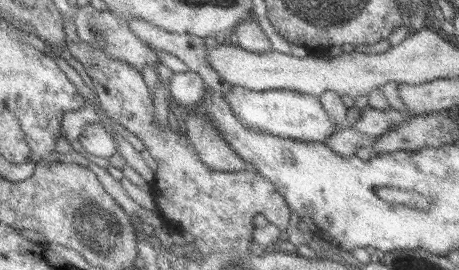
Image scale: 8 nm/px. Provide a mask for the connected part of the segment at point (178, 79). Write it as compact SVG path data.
M191 70L173 73L169 81L170 96L184 108L194 108L194 105L201 103L207 91L205 80Z

